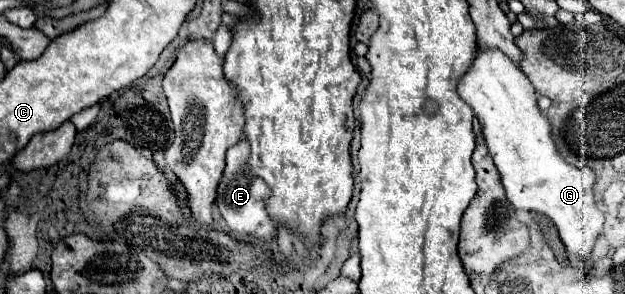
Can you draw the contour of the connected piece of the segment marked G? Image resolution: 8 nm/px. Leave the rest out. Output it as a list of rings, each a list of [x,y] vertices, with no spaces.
[[[477,47],[475,59],[459,79],[457,93],[481,121],[483,135],[501,175],[507,201],[513,209],[537,211],[549,217],[567,251],[583,259],[583,273],[591,275],[591,249],[599,237],[605,217],[595,205],[595,173],[569,165],[551,139],[547,117],[537,107],[537,93],[525,73],[499,49]]]

